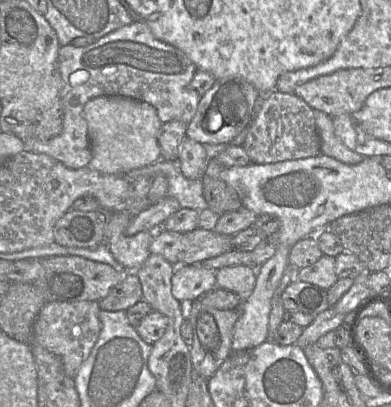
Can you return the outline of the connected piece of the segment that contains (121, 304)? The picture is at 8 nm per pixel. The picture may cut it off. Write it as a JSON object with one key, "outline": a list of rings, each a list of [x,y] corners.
{"outline":[[[126,272],[122,281],[108,295],[98,301],[103,311],[126,311],[143,299],[142,285],[135,272]]]}

